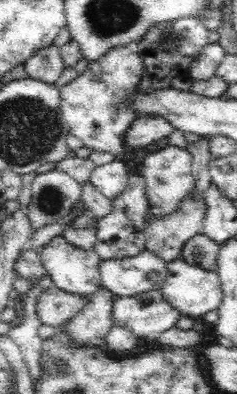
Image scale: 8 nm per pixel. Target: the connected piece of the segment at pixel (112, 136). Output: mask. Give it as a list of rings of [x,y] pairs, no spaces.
[[[120,45],[109,48],[100,58],[91,60],[84,71],[78,73],[75,79],[59,87],[60,100],[59,109],[61,119],[69,128],[68,133],[79,137],[86,148],[91,151],[108,151],[114,154],[117,159],[120,159],[128,151],[135,151],[135,149],[125,149],[120,135],[124,134],[125,129],[129,124],[137,118],[134,111],[124,107],[124,99],[133,91],[137,90],[137,82],[139,74],[142,72],[141,58],[134,52],[133,45]]]

